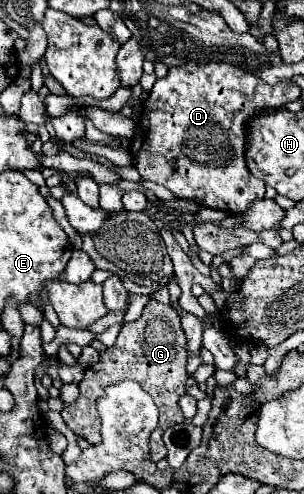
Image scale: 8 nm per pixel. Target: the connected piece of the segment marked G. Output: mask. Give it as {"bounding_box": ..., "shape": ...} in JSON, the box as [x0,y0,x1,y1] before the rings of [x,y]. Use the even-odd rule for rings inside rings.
{"bounding_box":[61,299,189,463],"shape":[[[149,299],[141,319],[123,325],[115,347],[105,349],[101,353],[101,359],[89,369],[85,369],[83,381],[79,383],[81,395],[75,403],[67,405],[61,411],[63,421],[75,435],[83,437],[92,445],[98,445],[102,440],[101,421],[95,409],[95,401],[99,399],[99,395],[105,391],[107,385],[119,383],[123,379],[135,379],[137,383],[141,383],[141,387],[153,397],[155,405],[159,407],[159,425],[149,437],[149,459],[157,463],[167,457],[167,449],[161,439],[165,429],[169,429],[175,423],[183,423],[185,419],[177,405],[179,397],[185,395],[185,383],[189,377],[185,369],[185,361],[187,361],[187,339],[177,311],[169,305],[161,305],[159,301]]]}

